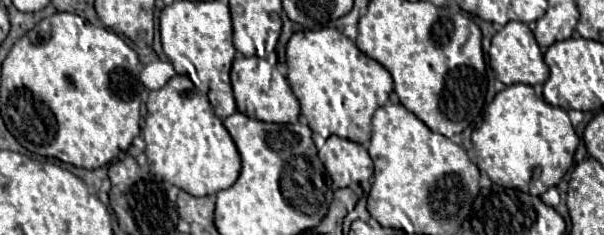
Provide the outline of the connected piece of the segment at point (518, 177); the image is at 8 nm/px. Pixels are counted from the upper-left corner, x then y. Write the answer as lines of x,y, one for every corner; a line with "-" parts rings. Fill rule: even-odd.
509,85
505,91
497,93
497,97
491,101
491,105
485,111
485,121
479,129
471,135
473,145
479,155
477,167
489,175
489,179
501,187
513,187
531,195
543,195
549,187
555,187
567,169
573,165
573,155
577,149
580,138
575,135
567,111
561,107
553,107
545,103
541,97
535,95
531,85

